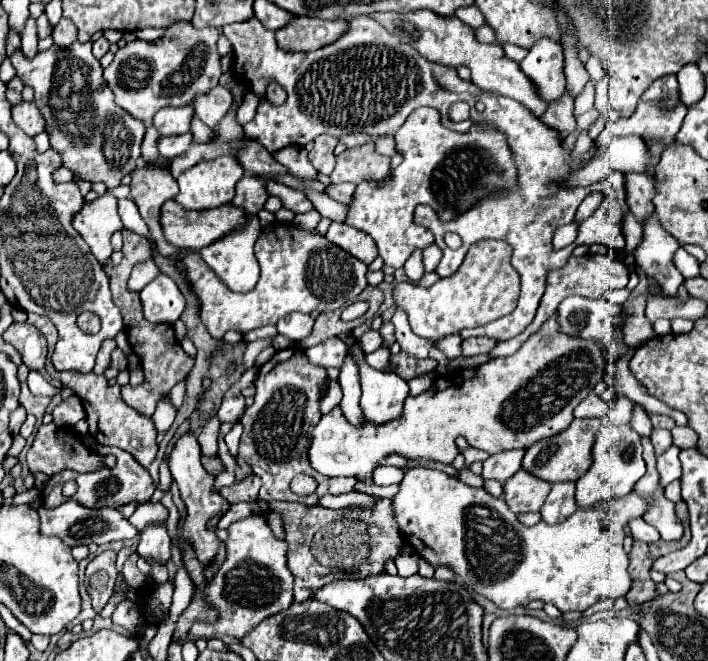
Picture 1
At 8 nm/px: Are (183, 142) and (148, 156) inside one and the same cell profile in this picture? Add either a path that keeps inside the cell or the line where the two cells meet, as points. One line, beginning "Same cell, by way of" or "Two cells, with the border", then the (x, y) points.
Two cells, with the border (160, 159), (159, 152), (157, 152), (157, 140), (161, 136)

